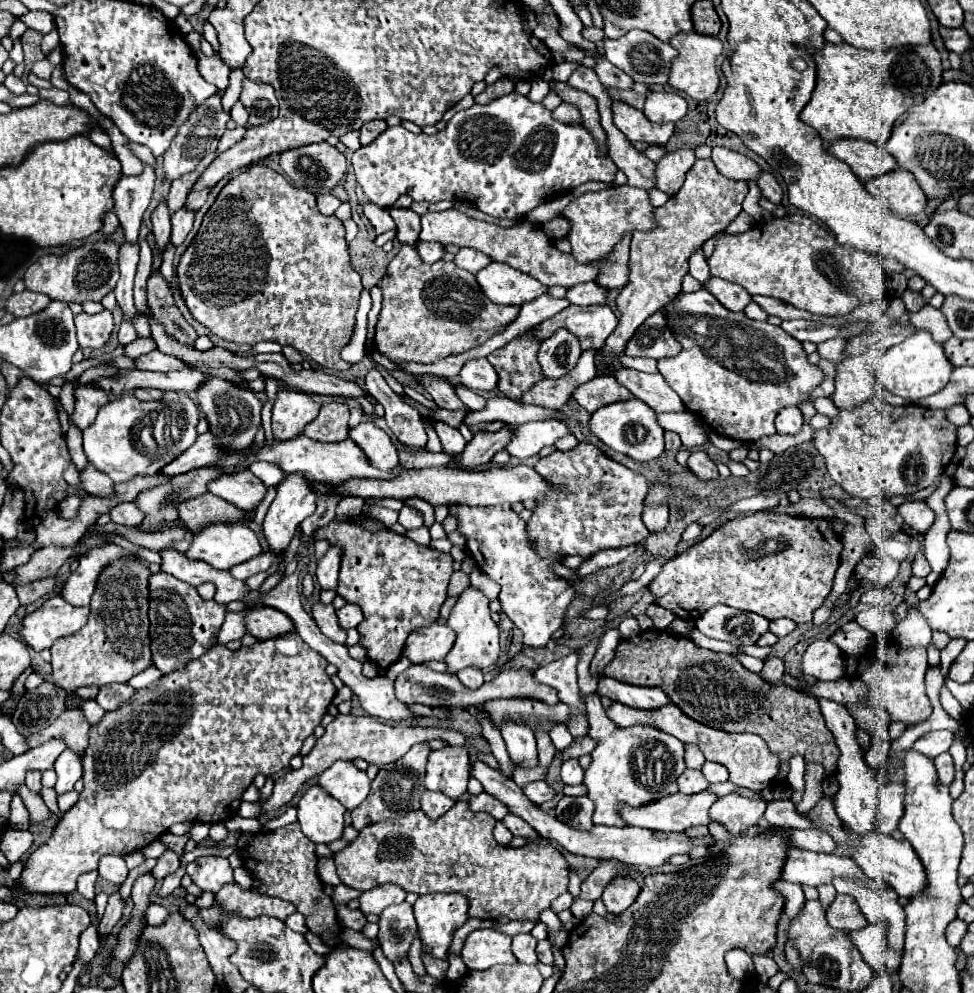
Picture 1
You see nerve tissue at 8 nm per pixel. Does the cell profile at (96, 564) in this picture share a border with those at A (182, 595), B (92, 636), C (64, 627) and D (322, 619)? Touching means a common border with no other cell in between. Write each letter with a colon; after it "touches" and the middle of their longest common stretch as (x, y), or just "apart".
A: apart
B: touches (101, 571)
C: touches (69, 603)
D: apart

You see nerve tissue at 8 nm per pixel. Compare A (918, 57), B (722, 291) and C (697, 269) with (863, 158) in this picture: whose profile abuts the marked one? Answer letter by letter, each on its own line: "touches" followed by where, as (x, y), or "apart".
A: touches (856, 139)
B: apart
C: apart

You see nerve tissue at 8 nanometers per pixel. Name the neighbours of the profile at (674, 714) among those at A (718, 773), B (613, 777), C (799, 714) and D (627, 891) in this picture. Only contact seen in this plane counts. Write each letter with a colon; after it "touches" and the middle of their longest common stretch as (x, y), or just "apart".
A: touches (722, 765)
B: touches (643, 724)
C: touches (734, 732)
D: apart

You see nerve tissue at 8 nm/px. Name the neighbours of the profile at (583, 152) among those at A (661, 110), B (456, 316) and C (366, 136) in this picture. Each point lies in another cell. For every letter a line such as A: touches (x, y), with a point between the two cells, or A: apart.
A: apart
B: apart
C: touches (375, 139)

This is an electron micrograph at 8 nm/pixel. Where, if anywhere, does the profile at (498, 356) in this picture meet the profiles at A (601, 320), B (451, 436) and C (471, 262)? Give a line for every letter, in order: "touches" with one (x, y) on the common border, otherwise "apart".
A: touches (533, 337)
B: apart
C: apart

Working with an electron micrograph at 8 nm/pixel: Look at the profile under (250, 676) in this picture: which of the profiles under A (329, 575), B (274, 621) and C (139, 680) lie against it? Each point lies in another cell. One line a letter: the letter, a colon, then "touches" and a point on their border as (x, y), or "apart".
A: apart
B: touches (276, 636)
C: touches (152, 686)

